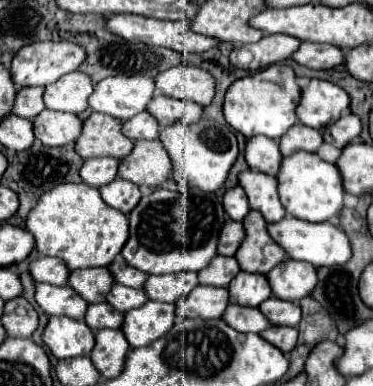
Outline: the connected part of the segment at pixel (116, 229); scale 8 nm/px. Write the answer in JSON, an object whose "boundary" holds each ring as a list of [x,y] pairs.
{"boundary":[[[59,184],[43,194],[27,216],[27,230],[35,236],[35,248],[43,256],[61,258],[69,270],[109,266],[129,238],[129,220],[119,210],[107,206],[97,188],[79,184]]]}

